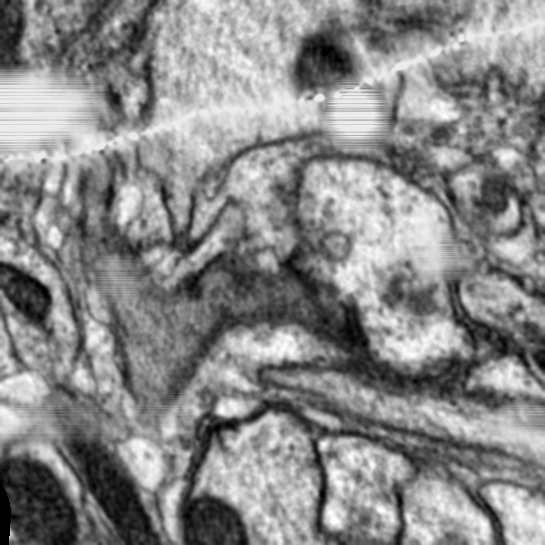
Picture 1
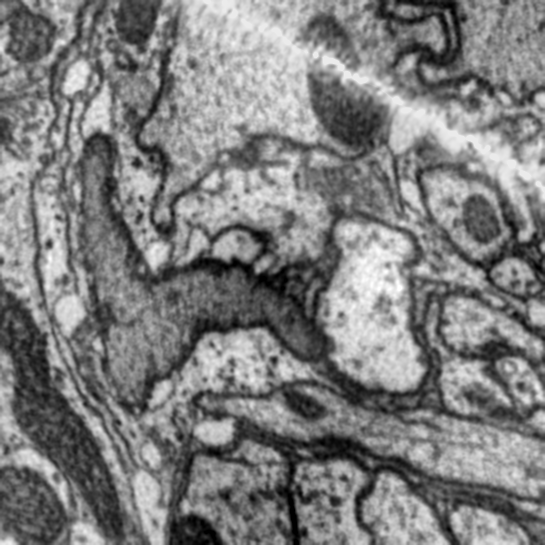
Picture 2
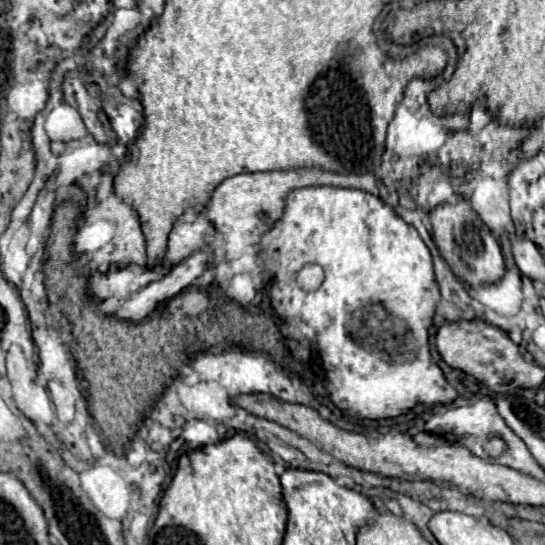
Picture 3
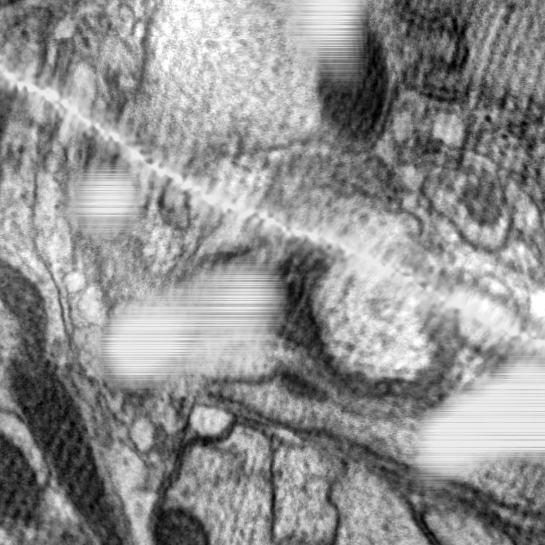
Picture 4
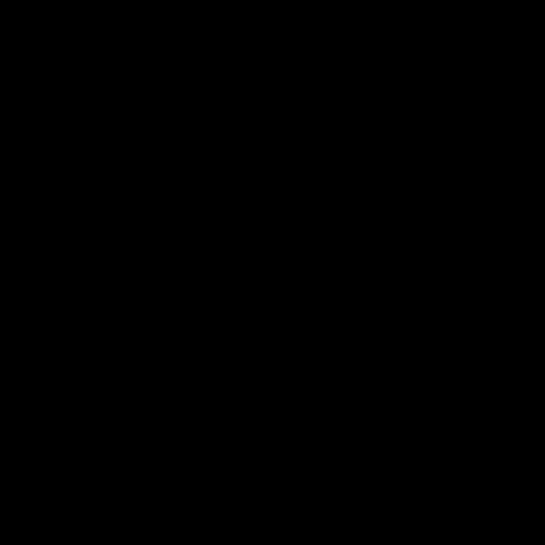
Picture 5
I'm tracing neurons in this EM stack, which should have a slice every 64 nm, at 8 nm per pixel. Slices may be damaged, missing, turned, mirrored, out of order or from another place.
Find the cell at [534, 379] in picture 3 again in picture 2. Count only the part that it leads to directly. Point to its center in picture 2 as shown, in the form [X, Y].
[470, 328]

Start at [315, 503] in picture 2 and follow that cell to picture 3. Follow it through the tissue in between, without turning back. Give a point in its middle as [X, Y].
[322, 523]

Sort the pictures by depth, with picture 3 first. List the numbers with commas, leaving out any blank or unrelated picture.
3, 1, 4, 2

